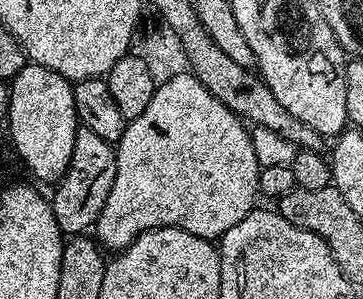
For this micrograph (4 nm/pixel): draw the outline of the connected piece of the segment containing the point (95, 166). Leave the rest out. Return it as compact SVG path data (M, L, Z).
M79 126L72 148L71 163L53 188L54 195L50 199L50 208L56 217L56 225L60 225L63 236L81 236L89 232L98 221L98 215L108 201L108 193L112 193L112 181L116 181L115 148L104 137L96 137L92 129Z

